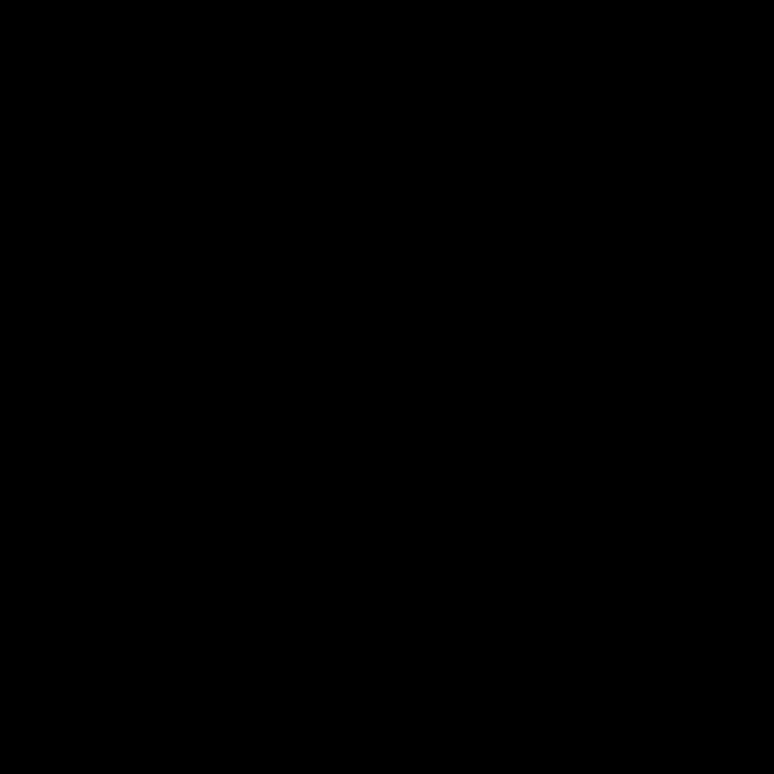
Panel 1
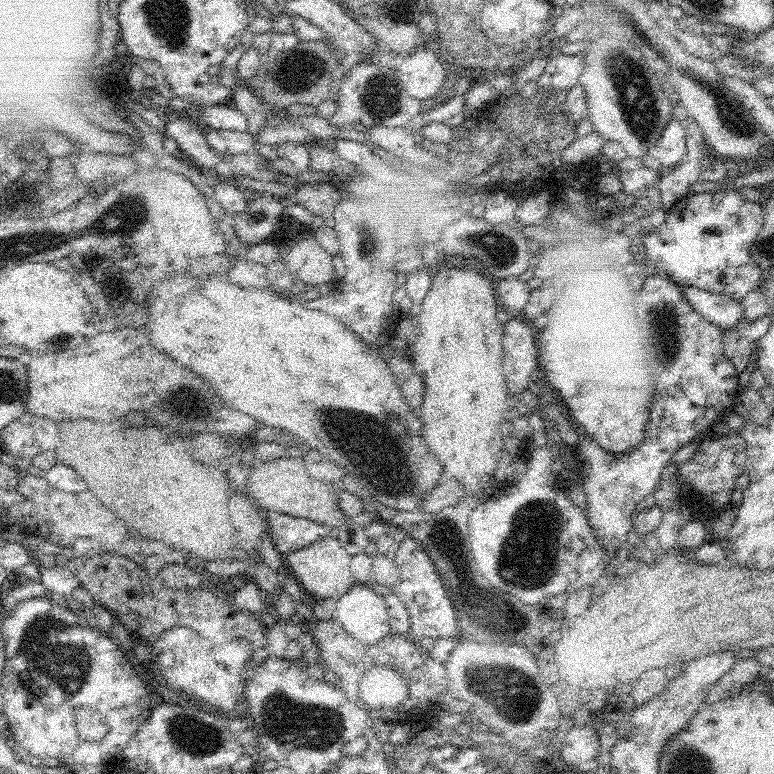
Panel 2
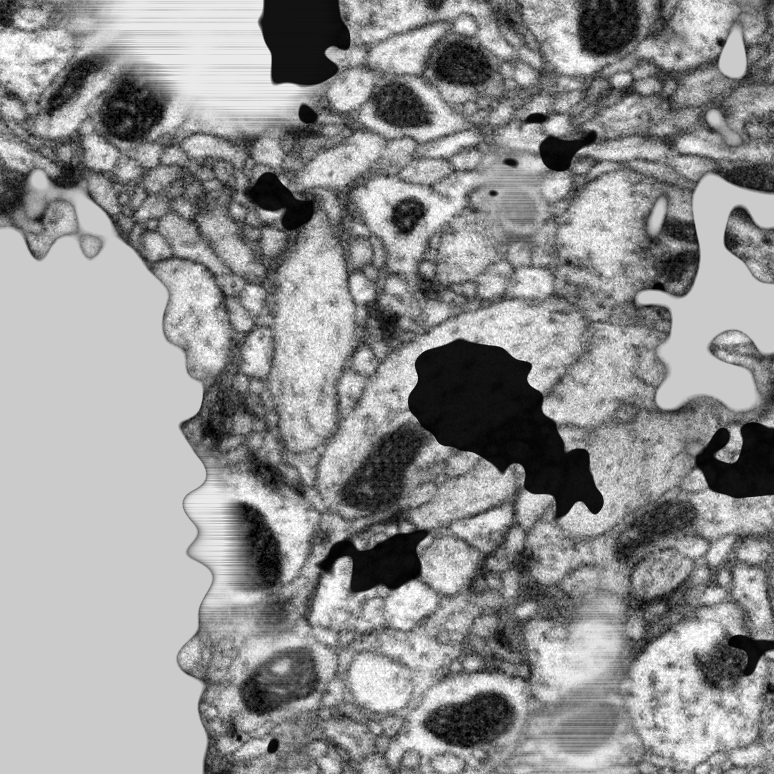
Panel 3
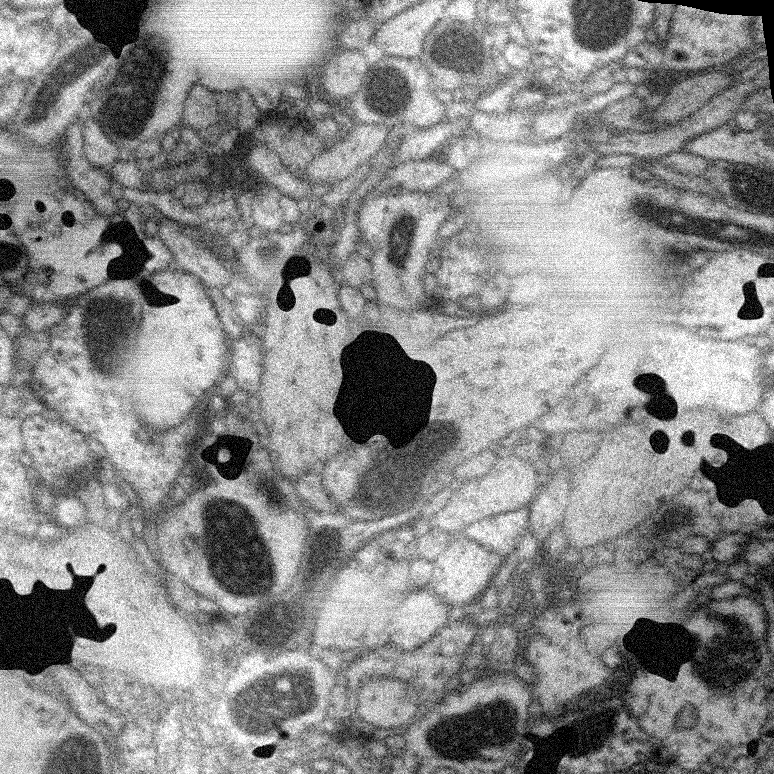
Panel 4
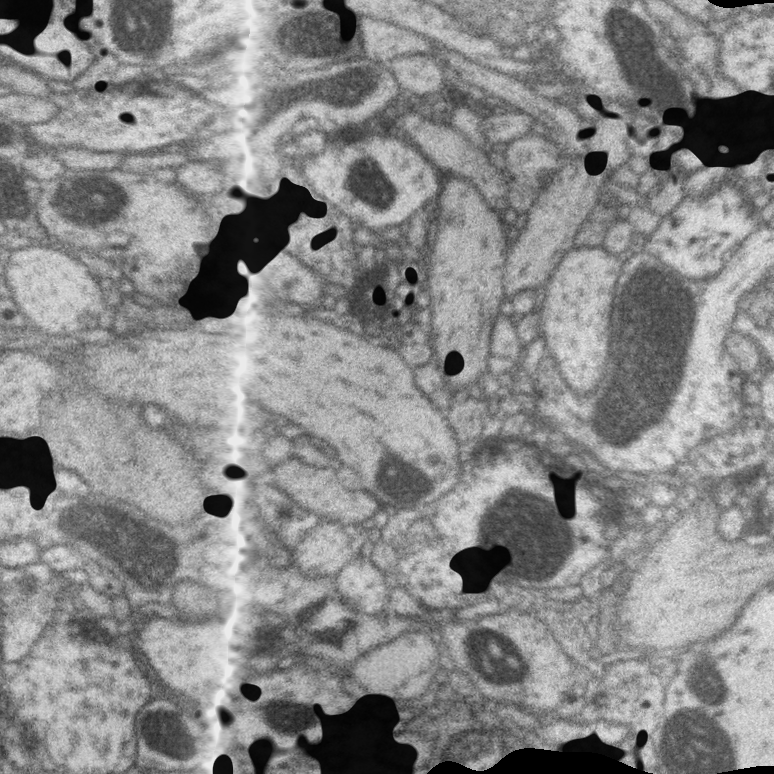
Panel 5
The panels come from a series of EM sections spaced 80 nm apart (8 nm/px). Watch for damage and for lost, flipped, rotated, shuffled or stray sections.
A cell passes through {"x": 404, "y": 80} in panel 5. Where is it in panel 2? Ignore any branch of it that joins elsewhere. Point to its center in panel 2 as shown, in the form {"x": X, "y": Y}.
{"x": 422, "y": 74}

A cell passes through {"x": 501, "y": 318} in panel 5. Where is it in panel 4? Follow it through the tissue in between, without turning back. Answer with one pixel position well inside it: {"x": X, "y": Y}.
{"x": 244, "y": 363}

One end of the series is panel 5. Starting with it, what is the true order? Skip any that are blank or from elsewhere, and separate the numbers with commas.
5, 3, 4, 2

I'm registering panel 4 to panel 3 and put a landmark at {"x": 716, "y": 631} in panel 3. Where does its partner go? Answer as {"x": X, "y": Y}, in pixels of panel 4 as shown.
{"x": 720, "y": 626}

